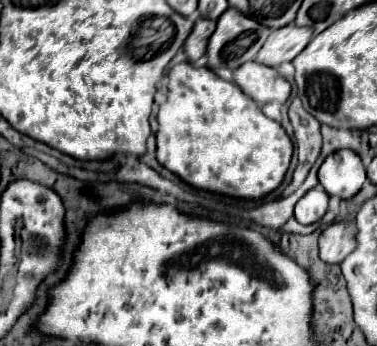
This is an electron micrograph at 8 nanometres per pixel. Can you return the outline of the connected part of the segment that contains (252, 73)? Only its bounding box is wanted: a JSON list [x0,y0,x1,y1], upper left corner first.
[235,61,291,105]

